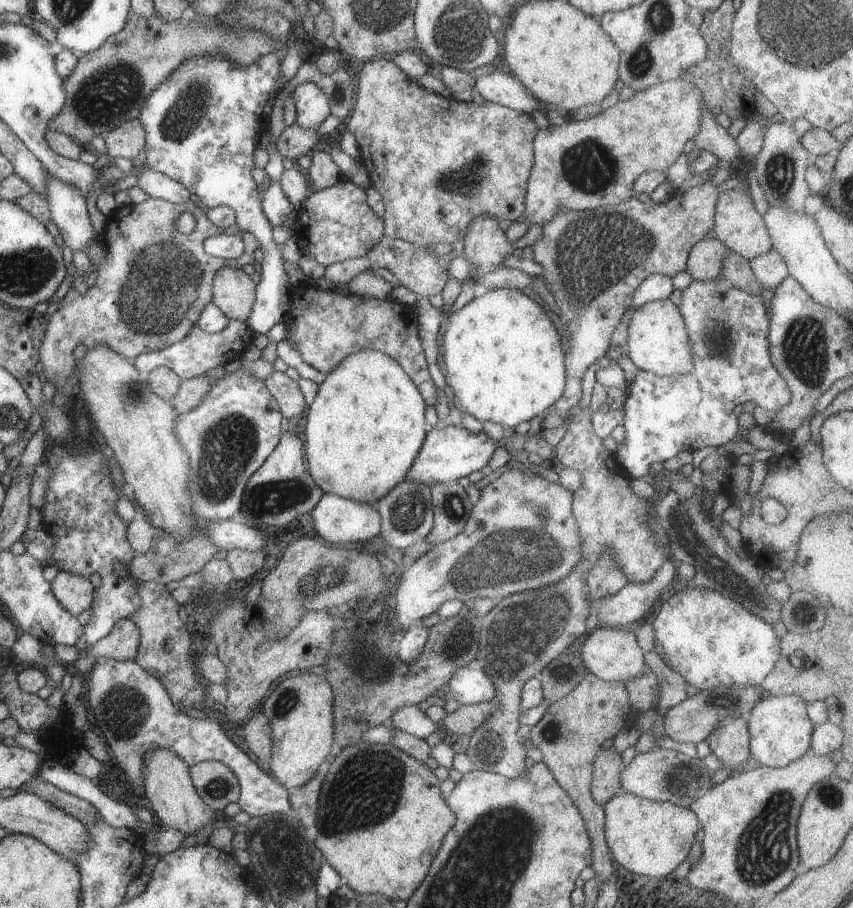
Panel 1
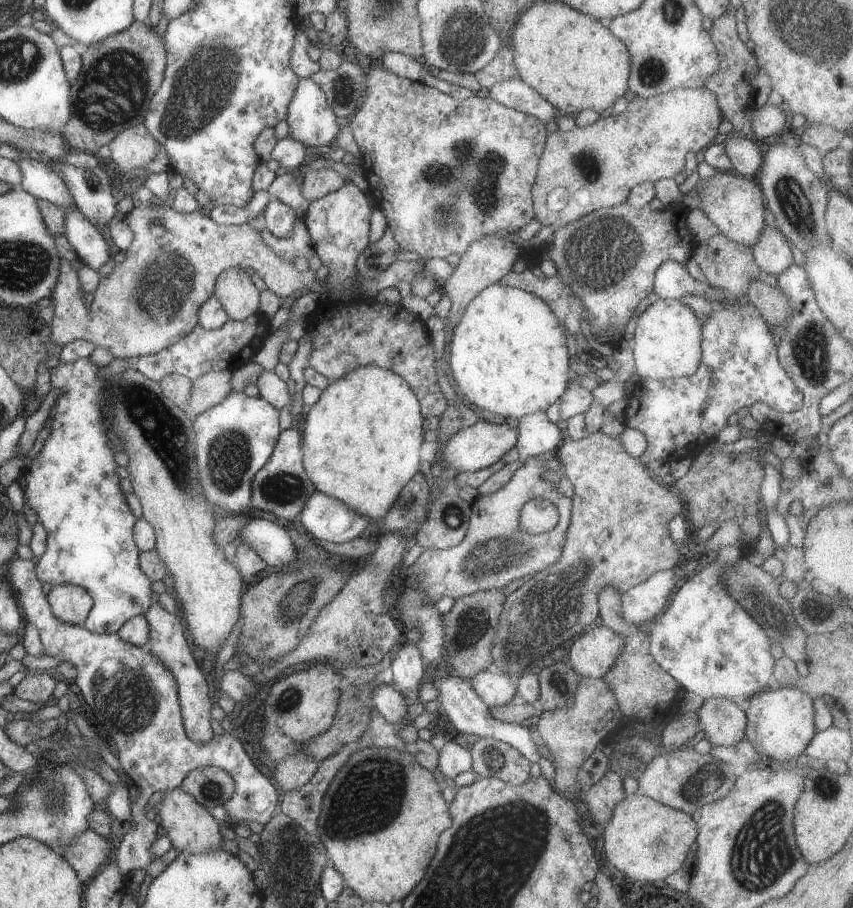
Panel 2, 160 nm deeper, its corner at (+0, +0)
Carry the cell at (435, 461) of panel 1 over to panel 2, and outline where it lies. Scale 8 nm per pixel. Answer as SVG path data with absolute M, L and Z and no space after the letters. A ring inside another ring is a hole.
M478 420L474 425L464 426L458 433L448 438L448 442L442 448L442 460L447 473L454 477L462 474L474 473L488 468L504 457L508 450L515 448L517 444L517 429L507 423L495 424Z

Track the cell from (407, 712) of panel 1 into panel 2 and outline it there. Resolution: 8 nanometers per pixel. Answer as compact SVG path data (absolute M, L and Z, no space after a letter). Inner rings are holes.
M382 683L371 690L374 710L377 710L384 718L391 723L401 723L406 721L407 724L414 724L414 719L410 719L407 714L408 702L390 683Z

